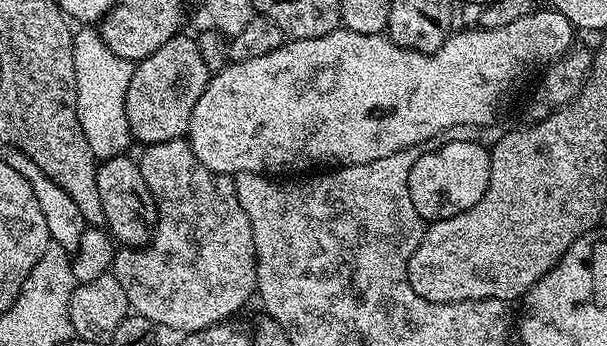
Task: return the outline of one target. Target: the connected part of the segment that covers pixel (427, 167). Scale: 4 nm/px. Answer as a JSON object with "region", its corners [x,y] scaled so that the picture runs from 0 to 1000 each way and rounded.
{"region":[[[743,408],[728,425],[722,425],[707,442],[697,442],[682,471],[675,494],[675,575],[682,575],[682,610],[697,627],[700,642],[727,639],[741,633],[761,610],[774,610],[794,564],[801,564],[801,540],[807,529],[807,460],[809,439],[802,428],[796,431],[791,408]]]}

